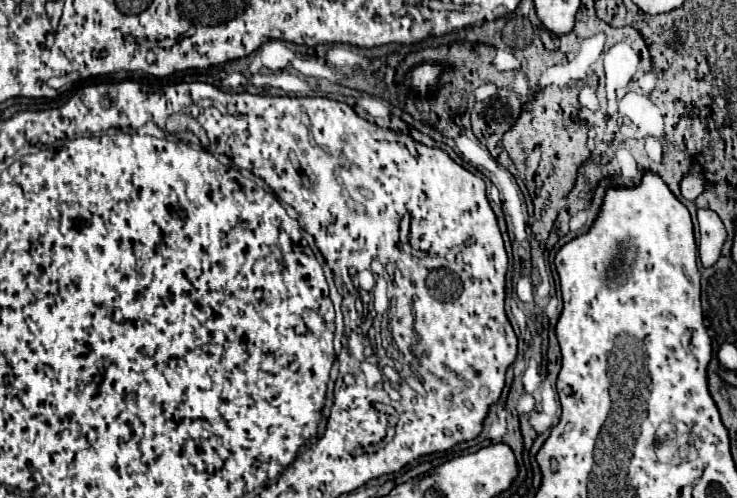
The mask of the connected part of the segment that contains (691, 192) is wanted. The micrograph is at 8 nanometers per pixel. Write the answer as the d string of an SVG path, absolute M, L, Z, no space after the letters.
M694 166L692 170L690 170L690 174L682 180L682 184L680 184L680 190L682 190L682 196L686 198L686 200L694 200L696 196L700 196L700 192L706 188L706 182L704 182L704 178L702 178L702 170L698 168L698 166Z

